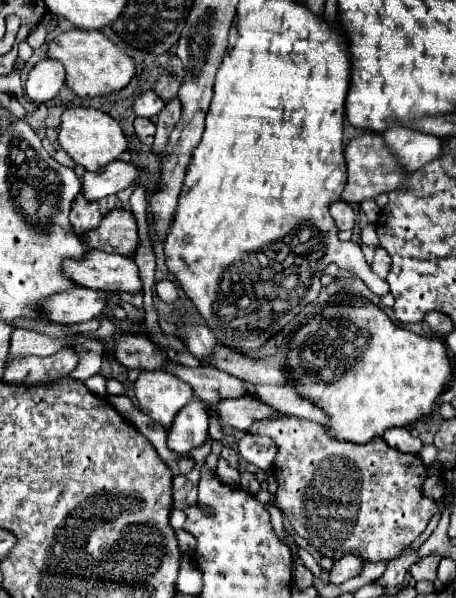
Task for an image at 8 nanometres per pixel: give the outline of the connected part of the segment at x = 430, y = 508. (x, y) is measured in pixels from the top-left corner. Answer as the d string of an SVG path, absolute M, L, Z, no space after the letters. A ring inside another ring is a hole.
M291 415L255 421L249 433L267 435L273 439L277 455L271 471L279 483L275 505L287 513L293 531L309 541L323 557L337 561L339 557L355 553L371 563L391 561L425 531L429 519L439 511L437 503L421 493L421 485L427 479L421 459L389 447L381 437L365 445L335 441L319 423Z

